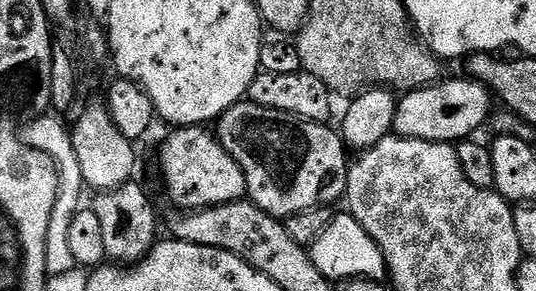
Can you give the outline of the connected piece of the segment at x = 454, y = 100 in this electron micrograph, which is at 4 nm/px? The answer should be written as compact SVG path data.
M444 79L439 83L425 85L423 89L405 92L396 102L396 114L392 124L395 136L419 141L460 143L476 135L476 132L486 125L493 112L494 97L488 86L482 82L473 79L465 80Z

